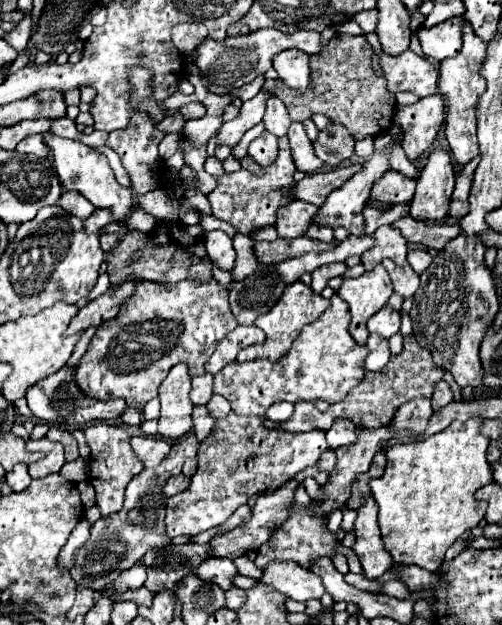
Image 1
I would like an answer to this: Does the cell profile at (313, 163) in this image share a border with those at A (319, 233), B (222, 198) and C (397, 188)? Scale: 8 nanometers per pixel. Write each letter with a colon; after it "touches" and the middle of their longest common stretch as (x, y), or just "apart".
A: apart
B: touches (291, 151)
C: apart

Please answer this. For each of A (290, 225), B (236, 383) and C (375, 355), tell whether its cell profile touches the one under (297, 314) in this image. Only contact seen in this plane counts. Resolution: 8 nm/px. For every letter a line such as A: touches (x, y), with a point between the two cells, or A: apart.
A: apart
B: touches (292, 342)
C: apart

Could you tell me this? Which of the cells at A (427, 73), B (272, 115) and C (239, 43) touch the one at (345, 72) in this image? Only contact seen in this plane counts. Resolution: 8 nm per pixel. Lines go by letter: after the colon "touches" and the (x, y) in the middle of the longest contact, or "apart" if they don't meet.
A: touches (386, 86)
B: touches (284, 105)
C: touches (320, 52)

